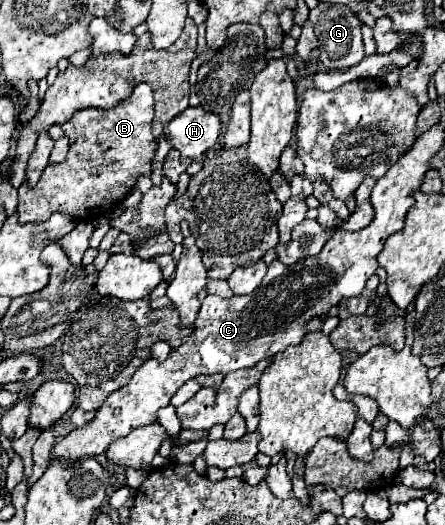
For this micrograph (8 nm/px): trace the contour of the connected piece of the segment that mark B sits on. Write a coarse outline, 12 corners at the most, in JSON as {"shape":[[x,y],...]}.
{"shape":[[154,98],[62,124],[70,150],[18,190],[22,224],[88,218],[150,176]]}

